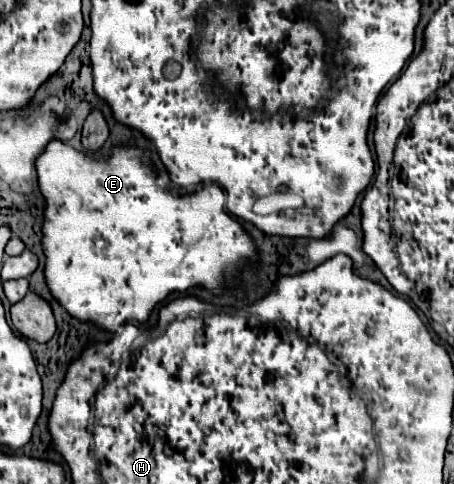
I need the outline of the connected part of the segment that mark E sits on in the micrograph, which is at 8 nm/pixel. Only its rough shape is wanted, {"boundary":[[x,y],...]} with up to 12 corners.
{"boundary":[[51,140],[45,278],[117,332],[255,258],[219,186]]}

